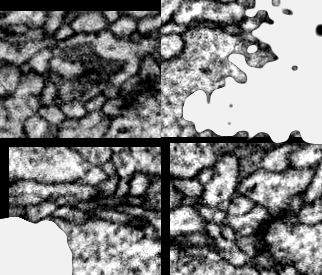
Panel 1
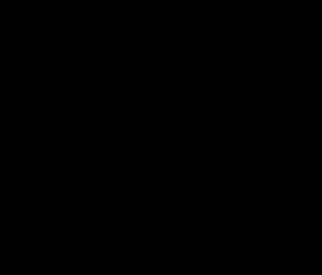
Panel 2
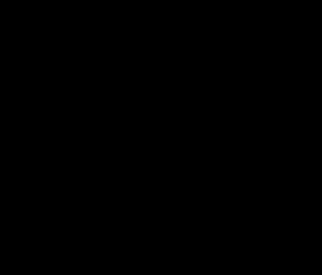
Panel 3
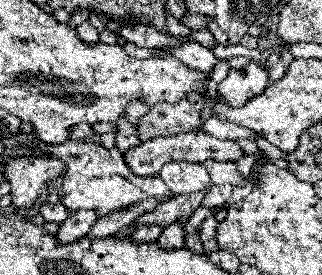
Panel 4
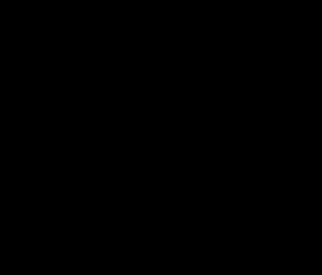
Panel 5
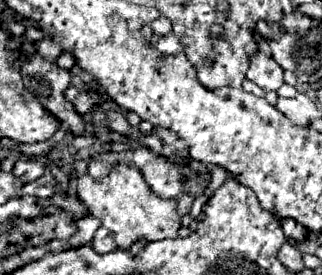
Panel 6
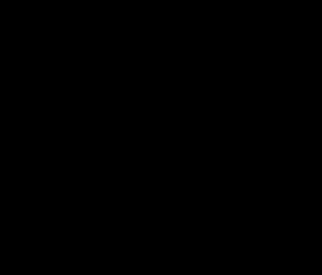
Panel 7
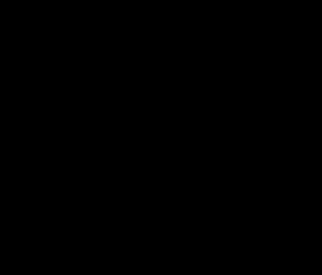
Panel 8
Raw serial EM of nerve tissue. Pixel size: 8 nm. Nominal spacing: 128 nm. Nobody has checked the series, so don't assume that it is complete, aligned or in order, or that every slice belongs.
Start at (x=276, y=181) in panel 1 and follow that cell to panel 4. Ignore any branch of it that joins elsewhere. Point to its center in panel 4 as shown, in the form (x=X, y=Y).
(x=221, y=173)

